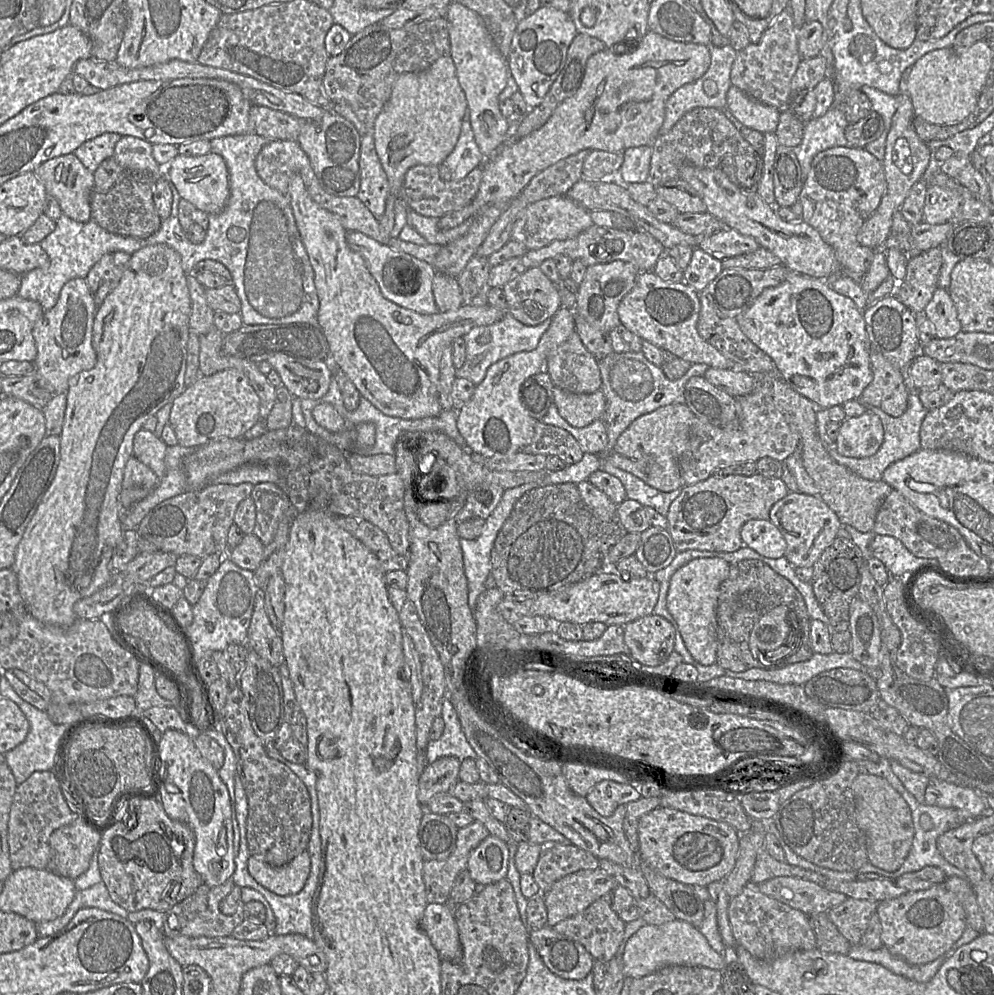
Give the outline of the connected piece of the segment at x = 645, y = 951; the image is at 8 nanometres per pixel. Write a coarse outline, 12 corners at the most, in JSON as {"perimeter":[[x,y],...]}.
{"perimeter":[[679,919],[639,928],[622,955],[627,978],[664,966],[722,971],[722,955]]}

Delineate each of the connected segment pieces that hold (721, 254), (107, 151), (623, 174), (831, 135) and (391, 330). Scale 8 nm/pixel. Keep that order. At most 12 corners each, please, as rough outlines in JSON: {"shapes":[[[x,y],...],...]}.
{"shapes":[[[731,228],[702,237],[698,248],[722,261],[760,245]],[[104,133],[86,141],[73,153],[94,173],[113,157],[121,137]],[[652,145],[623,152],[618,181],[624,185],[650,179]],[[837,107],[804,124],[794,148],[804,183],[815,156],[847,147],[849,123]],[[298,174],[288,199],[330,364],[387,416],[438,416],[442,352],[505,311],[384,298]]]}

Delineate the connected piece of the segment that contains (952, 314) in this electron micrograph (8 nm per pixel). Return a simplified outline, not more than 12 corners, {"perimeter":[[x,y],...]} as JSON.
{"perimeter":[[937,287],[924,309],[936,338],[962,330],[947,289]]}

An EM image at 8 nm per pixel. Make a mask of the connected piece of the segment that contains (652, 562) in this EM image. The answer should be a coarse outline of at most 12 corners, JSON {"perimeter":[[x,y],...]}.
{"perimeter":[[650,527],[634,556],[649,575],[677,555],[668,529]]}

